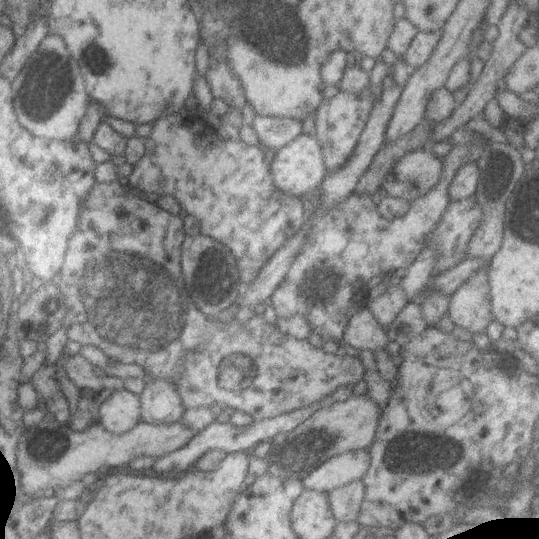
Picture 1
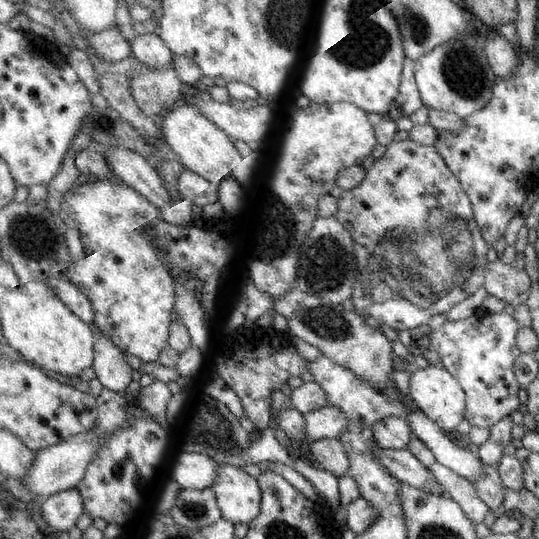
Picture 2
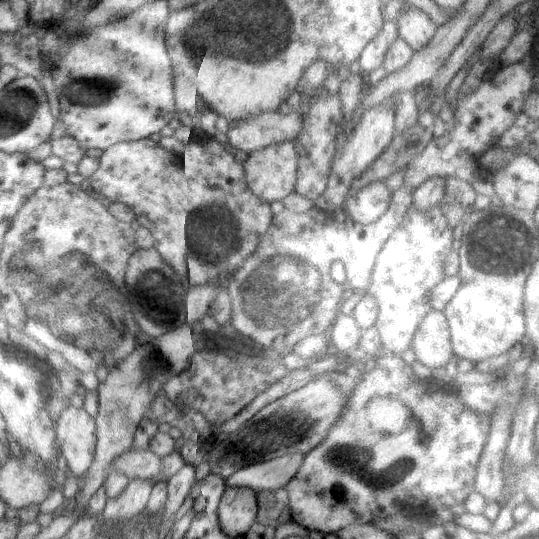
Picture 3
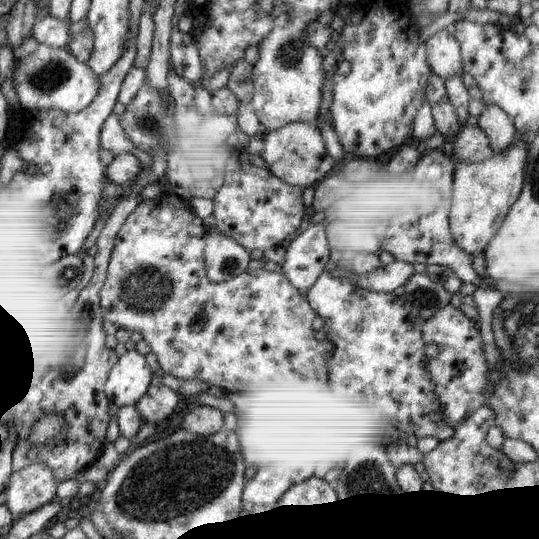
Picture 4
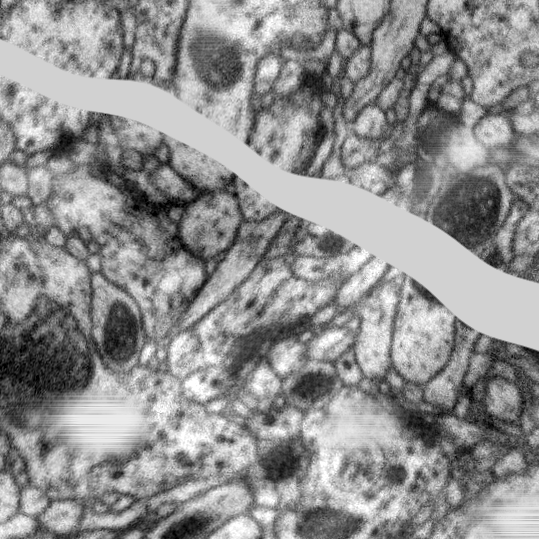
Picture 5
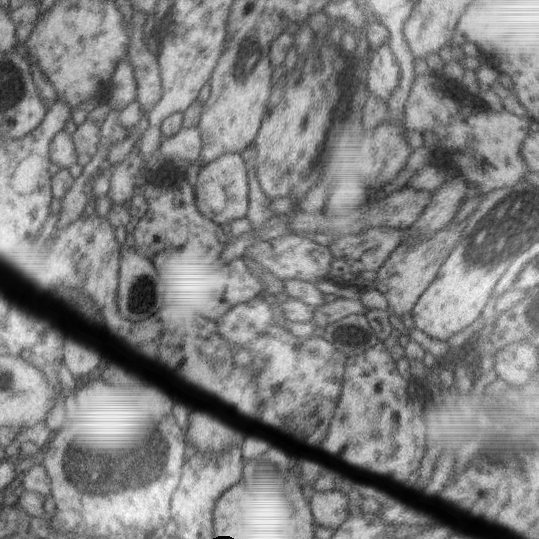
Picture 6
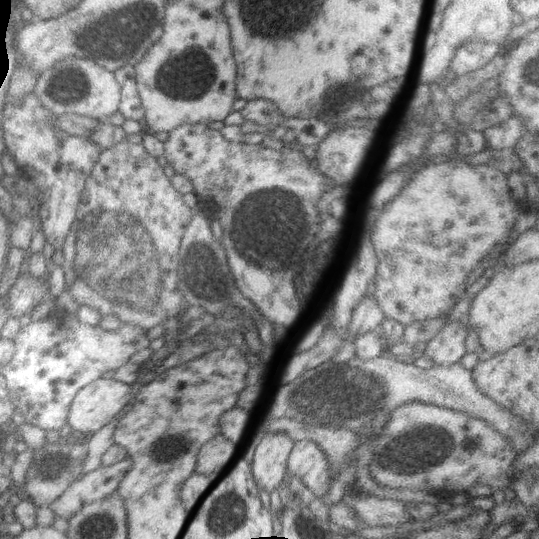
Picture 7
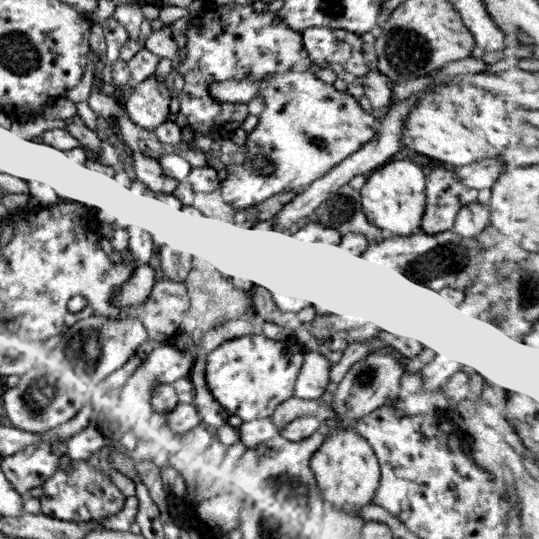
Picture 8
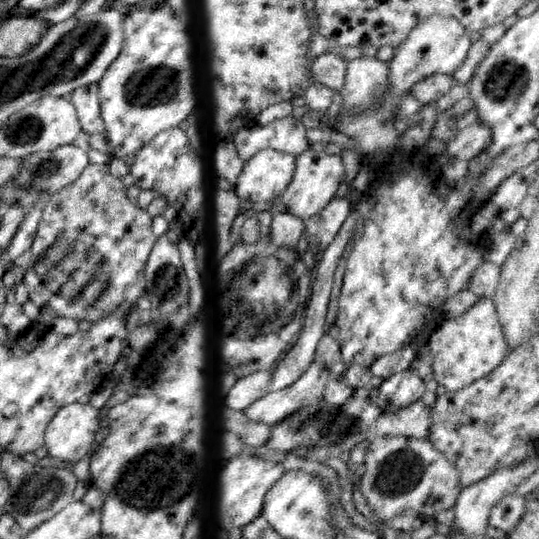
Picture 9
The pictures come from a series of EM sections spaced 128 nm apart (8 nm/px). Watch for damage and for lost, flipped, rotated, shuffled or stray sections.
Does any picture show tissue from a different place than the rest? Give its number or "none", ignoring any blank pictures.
8

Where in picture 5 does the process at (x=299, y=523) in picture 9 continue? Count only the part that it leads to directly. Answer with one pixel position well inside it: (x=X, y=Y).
(x=241, y=530)

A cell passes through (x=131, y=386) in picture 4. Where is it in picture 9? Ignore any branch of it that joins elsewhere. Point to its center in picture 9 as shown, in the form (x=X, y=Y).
(x=71, y=434)

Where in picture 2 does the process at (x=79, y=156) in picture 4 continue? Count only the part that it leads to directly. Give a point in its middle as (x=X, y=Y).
(x=499, y=157)

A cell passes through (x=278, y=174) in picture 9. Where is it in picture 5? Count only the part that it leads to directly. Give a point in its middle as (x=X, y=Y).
(x=211, y=222)

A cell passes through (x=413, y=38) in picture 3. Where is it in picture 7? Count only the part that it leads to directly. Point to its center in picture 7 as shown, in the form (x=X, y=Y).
(x=472, y=55)

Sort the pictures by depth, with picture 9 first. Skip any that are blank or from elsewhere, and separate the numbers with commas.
9, 7, 2, 3, 1, 5, 6, 4

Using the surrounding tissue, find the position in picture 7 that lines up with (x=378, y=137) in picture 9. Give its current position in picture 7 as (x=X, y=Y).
(x=424, y=102)

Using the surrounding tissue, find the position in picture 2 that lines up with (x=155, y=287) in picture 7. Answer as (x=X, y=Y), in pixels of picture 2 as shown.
(x=388, y=276)

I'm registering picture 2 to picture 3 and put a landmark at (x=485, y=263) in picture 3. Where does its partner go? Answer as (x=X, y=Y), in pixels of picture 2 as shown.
(x=56, y=256)

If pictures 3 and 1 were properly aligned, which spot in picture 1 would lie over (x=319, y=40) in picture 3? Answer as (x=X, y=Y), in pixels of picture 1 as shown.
(x=339, y=43)

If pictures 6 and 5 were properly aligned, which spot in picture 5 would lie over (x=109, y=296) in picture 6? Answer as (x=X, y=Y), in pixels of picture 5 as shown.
(x=90, y=337)

